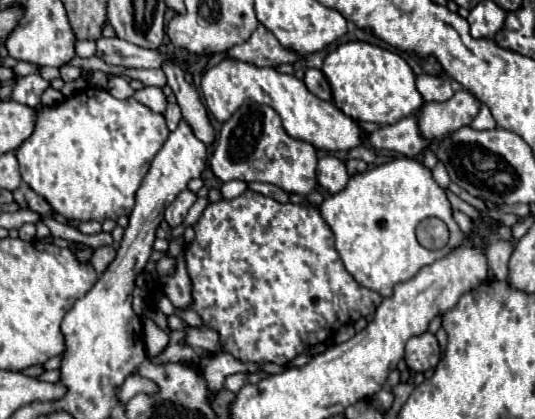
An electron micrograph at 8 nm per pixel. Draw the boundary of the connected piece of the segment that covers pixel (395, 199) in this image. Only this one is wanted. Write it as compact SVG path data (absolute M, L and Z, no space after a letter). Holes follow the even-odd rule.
M401 157L391 163L377 165L365 173L353 175L349 179L347 187L339 193L327 195L325 201L319 205L319 209L321 209L321 215L325 217L325 221L329 217L329 227L335 233L335 249L337 249L345 269L353 275L353 279L357 283L381 293L383 297L389 297L389 293L393 293L393 285L397 285L401 281L409 281L411 277L415 277L419 273L421 267L431 265L433 261L445 257L445 253L449 253L449 249L455 249L457 245L461 245L461 237L463 237L461 229L457 227L457 223L451 217L451 205L445 197L445 191L435 183L435 179L431 177L431 171L419 159L411 159L411 157ZM427 217L437 217L449 227L451 237L443 249L429 251L419 245L419 241L415 237L415 227L419 221L423 221Z

